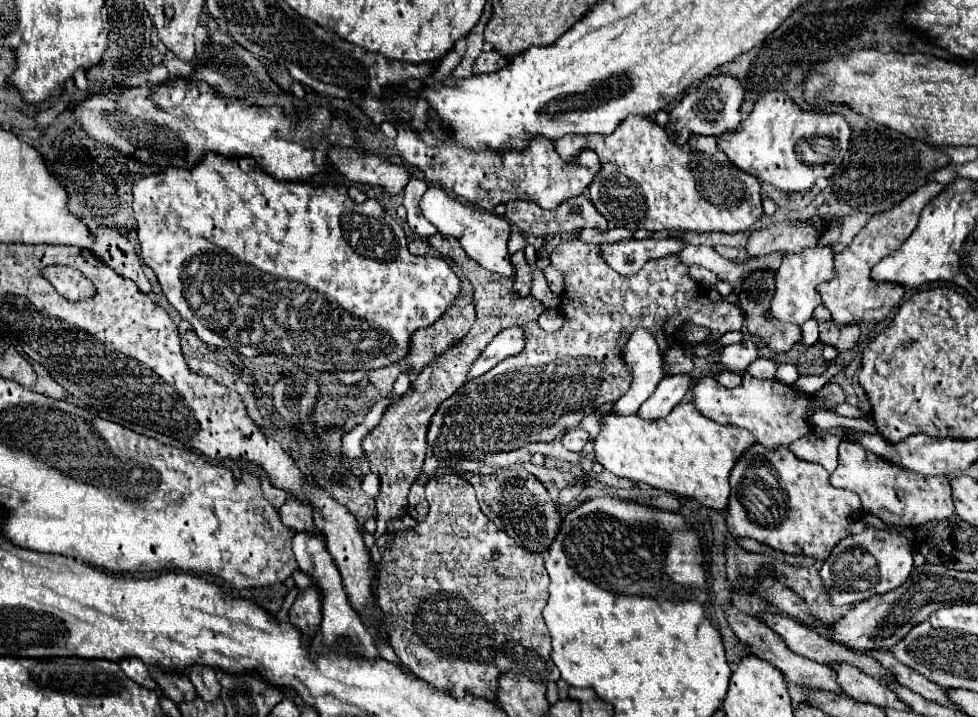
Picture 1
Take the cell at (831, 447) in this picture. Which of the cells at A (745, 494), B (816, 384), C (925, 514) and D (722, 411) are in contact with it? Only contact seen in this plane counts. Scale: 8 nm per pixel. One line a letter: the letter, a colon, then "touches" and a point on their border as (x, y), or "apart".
A: touches (807, 460)
B: apart
C: touches (837, 455)
D: touches (800, 437)

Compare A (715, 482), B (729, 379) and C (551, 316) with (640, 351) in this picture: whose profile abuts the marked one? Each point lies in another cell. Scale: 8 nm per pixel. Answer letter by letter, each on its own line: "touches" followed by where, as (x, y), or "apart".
A: touches (621, 414)
B: apart
C: apart

